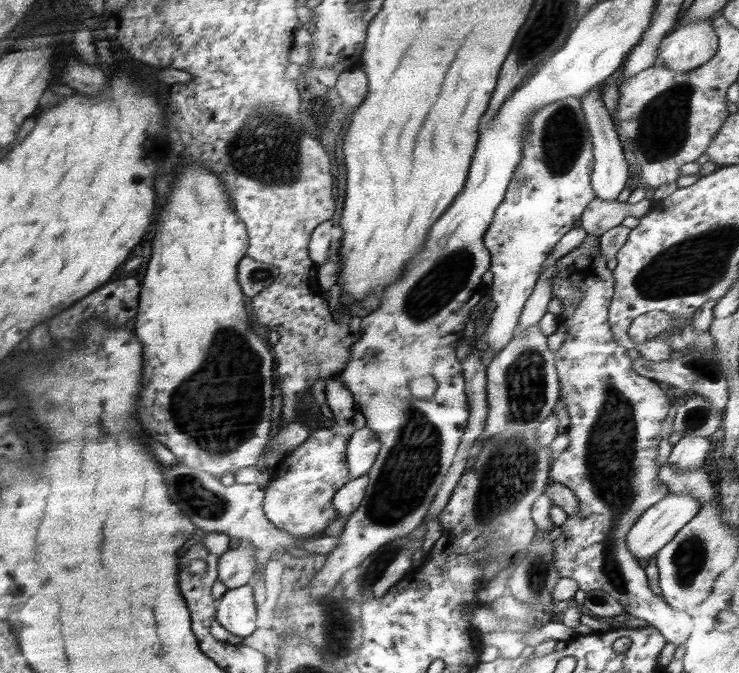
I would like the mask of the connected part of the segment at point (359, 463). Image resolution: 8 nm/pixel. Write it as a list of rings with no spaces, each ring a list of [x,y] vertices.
[[[368,427],[356,430],[347,443],[348,478],[354,480],[360,475],[368,474],[368,470],[377,460],[381,450],[378,436]]]

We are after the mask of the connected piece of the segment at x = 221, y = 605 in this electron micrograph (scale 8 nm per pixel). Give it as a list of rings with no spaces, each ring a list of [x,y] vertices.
[[[253,583],[228,589],[216,601],[216,618],[220,624],[236,636],[246,638],[256,630],[256,604],[252,594]]]

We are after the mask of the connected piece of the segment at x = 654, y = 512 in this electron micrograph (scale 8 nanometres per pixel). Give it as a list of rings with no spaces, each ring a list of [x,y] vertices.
[[[672,493],[666,494],[660,502],[654,503],[650,508],[646,509],[636,524],[630,528],[626,536],[626,544],[629,547],[630,553],[638,558],[641,563],[645,563],[650,557],[656,556],[656,553],[666,545],[669,540],[674,538],[674,535],[698,514],[700,511],[700,499],[694,495],[684,495]]]

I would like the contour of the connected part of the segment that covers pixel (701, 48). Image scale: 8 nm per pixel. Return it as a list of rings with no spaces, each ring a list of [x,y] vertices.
[[[714,20],[676,26],[658,44],[656,65],[664,64],[670,69],[686,72],[708,62],[718,48],[718,37],[712,26]]]

